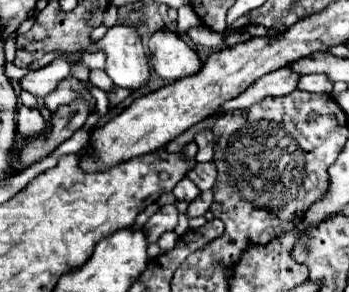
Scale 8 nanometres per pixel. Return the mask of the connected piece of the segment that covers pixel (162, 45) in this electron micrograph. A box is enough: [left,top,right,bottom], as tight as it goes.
[149,31,203,81]

